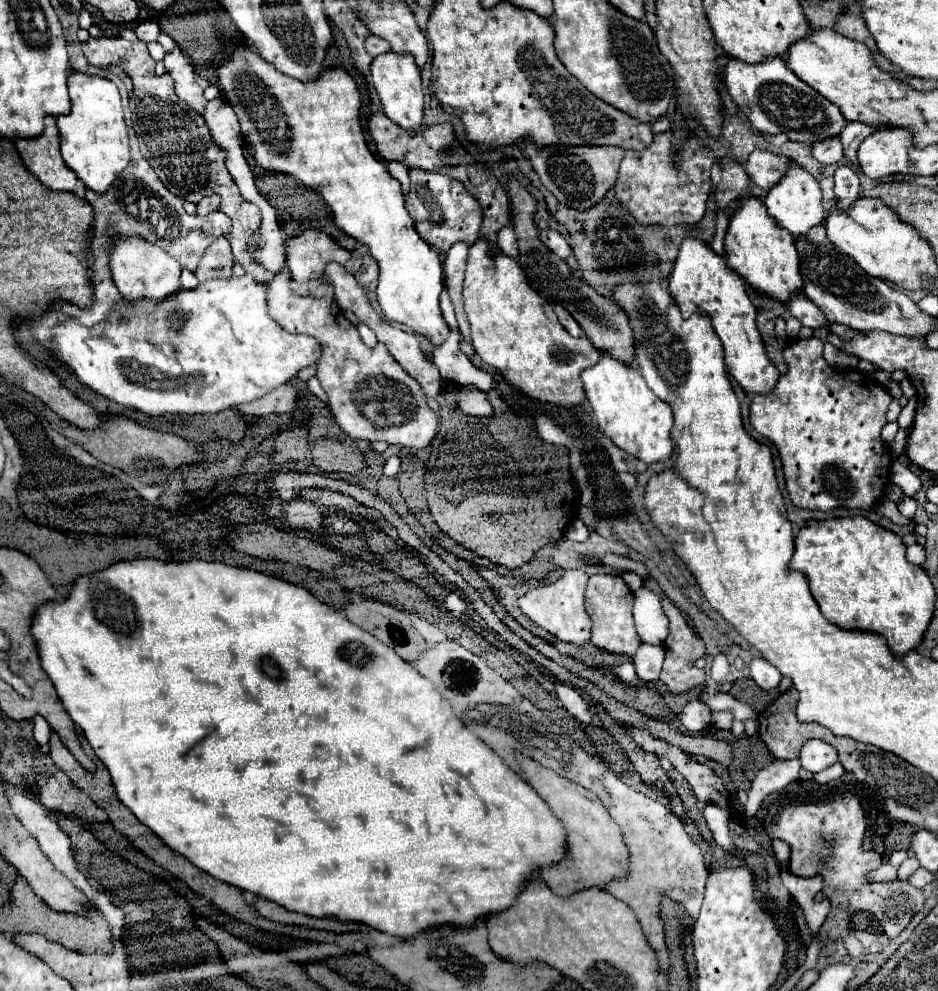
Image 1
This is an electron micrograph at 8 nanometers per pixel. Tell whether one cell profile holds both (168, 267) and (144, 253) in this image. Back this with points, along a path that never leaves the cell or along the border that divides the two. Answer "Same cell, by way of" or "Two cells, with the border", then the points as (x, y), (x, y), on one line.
Same cell, by way of (156, 258)

